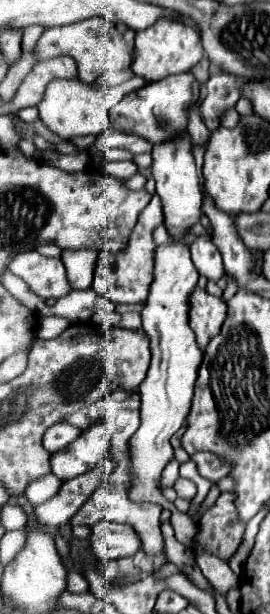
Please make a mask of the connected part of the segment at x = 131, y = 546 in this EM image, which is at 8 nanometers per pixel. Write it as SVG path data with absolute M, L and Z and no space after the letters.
M100 522L92 528L90 536L92 552L102 562L112 562L124 556L134 556L142 548L142 540L138 532L128 524L116 522Z

